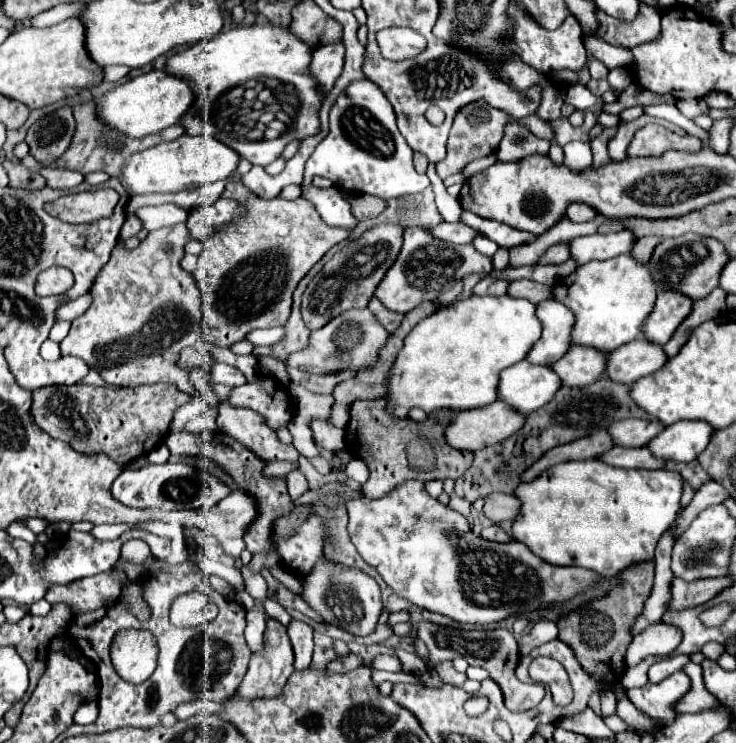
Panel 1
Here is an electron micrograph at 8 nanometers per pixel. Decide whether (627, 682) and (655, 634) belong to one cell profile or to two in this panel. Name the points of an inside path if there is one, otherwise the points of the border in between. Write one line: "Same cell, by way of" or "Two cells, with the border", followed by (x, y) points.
Two cells, with the border (626, 668), (635, 667), (636, 665), (638, 665), (638, 663), (641, 663), (642, 661), (644, 661), (644, 659), (647, 659), (650, 655), (667, 656)

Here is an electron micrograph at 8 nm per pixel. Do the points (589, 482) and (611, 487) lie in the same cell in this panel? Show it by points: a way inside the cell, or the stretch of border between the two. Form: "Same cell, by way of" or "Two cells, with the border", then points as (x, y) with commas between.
Same cell, by way of (607, 491)

